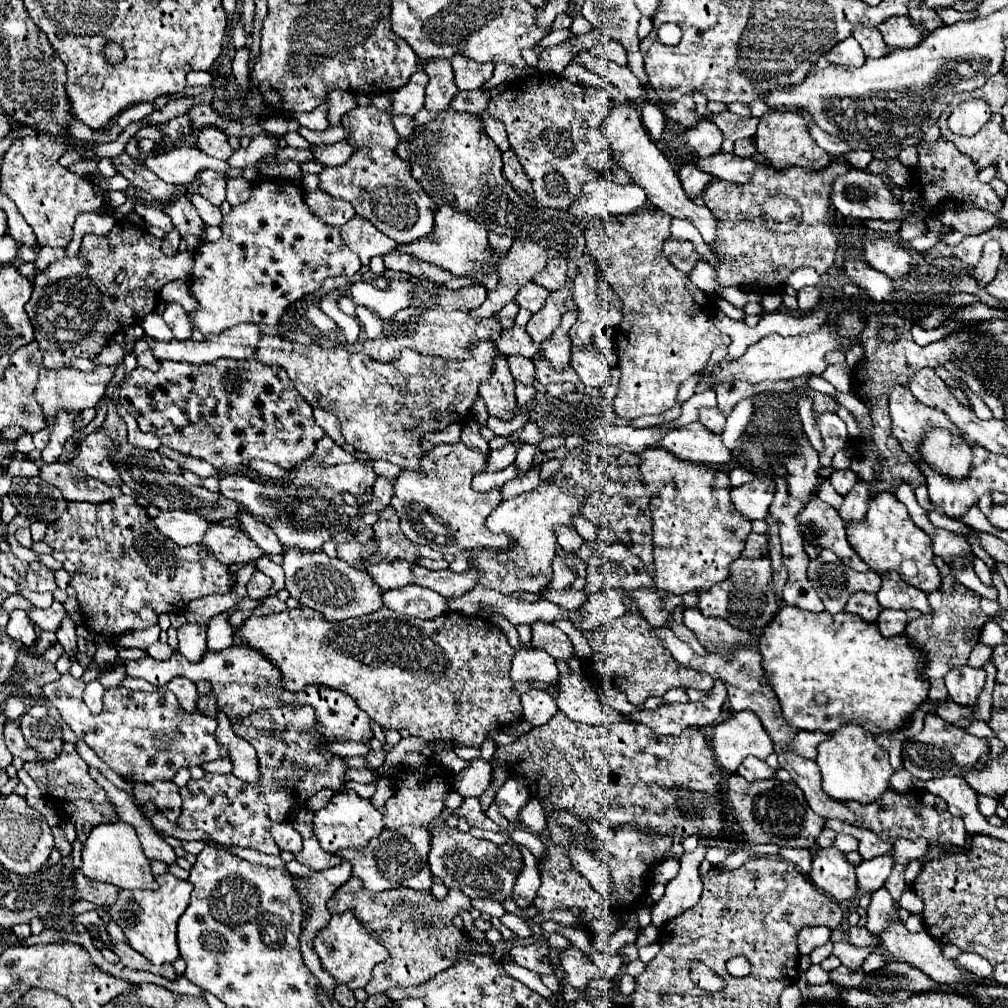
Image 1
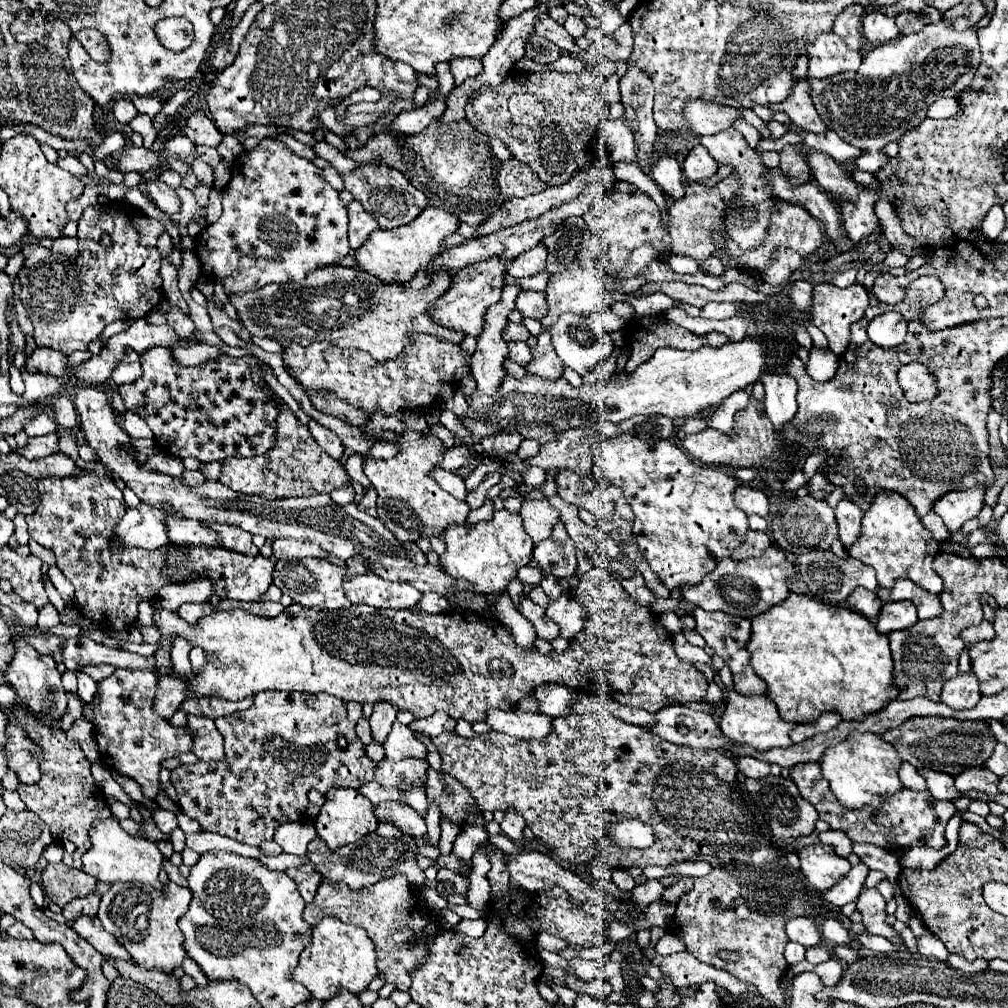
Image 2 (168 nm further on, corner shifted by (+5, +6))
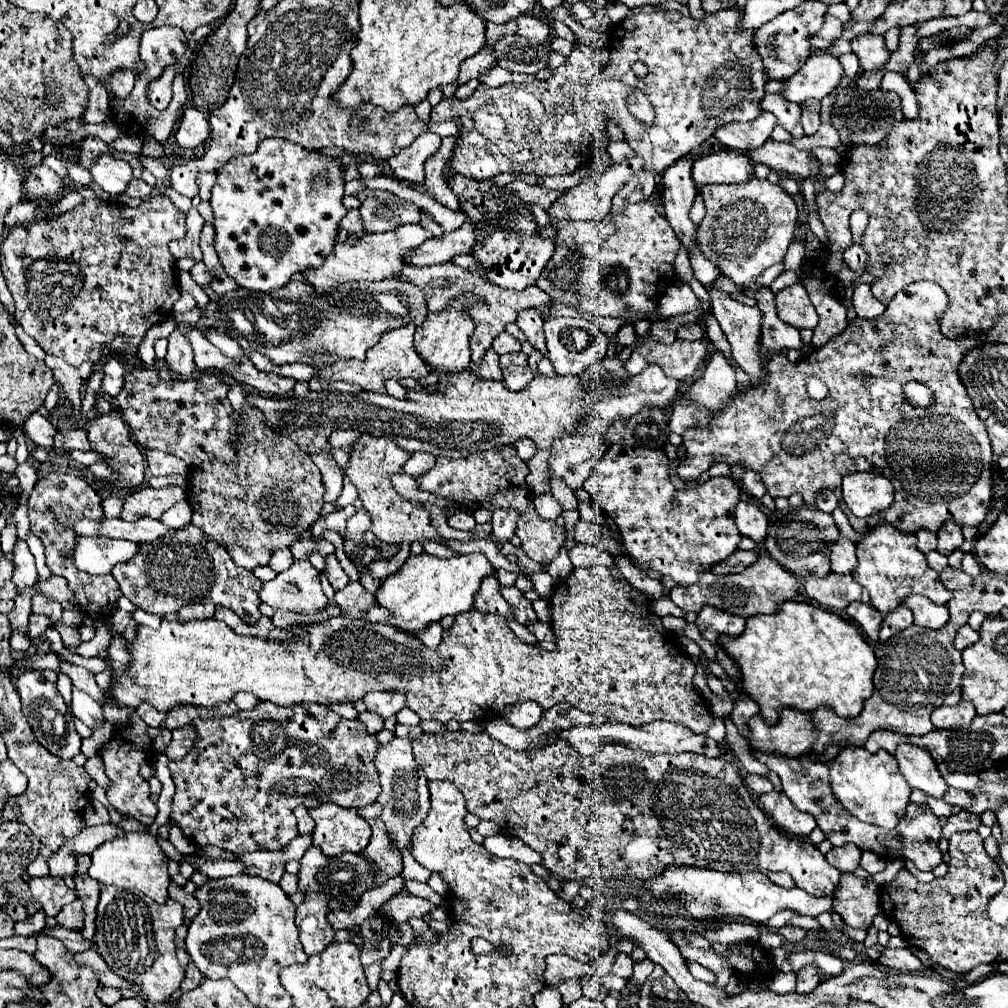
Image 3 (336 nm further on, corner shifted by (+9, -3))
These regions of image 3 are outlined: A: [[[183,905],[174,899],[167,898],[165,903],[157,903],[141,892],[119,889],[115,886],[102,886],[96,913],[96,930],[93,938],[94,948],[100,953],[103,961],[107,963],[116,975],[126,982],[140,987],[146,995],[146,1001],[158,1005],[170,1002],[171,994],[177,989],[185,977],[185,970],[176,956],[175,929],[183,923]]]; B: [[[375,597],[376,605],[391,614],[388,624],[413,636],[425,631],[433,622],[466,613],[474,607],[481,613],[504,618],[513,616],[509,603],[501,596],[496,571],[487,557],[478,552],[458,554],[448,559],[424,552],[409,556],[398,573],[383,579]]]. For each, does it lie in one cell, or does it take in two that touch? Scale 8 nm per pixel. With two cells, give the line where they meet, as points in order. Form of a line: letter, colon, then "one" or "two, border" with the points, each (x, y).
A: one
B: two, border (495, 574), (487, 575), (481, 581), (473, 597), (475, 606)

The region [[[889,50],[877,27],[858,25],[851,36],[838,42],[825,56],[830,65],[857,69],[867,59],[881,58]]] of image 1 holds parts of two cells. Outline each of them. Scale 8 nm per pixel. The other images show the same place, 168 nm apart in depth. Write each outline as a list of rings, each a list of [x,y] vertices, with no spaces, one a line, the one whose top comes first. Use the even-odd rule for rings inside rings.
[[[855,26],[851,31],[851,37],[859,43],[866,59],[881,58],[890,50],[877,27]]]
[[[848,36],[842,42],[838,42],[830,51],[827,51],[825,56],[830,65],[849,69],[857,69],[864,65],[867,60],[861,46],[851,36]]]

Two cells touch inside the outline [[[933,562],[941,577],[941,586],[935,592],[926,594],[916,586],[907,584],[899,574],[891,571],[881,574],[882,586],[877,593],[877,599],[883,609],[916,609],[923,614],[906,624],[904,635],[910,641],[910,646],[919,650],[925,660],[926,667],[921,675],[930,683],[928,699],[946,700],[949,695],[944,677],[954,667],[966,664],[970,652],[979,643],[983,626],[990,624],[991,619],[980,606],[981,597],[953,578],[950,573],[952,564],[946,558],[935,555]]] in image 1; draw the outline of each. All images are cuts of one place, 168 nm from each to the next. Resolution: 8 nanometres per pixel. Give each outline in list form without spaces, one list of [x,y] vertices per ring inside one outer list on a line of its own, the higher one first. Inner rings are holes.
[[[935,555],[933,562],[941,577],[940,588],[927,594],[928,603],[931,604],[933,612],[908,622],[904,635],[910,641],[910,646],[919,650],[925,660],[926,667],[921,675],[930,683],[928,699],[946,700],[949,695],[944,677],[954,667],[966,664],[970,652],[979,643],[983,626],[990,624],[991,619],[980,606],[981,597],[953,578],[950,573],[952,564],[946,558]]]
[[[895,572],[881,574],[882,586],[877,593],[878,602],[883,609],[919,610],[923,615],[932,613],[927,594],[922,590],[907,584]]]

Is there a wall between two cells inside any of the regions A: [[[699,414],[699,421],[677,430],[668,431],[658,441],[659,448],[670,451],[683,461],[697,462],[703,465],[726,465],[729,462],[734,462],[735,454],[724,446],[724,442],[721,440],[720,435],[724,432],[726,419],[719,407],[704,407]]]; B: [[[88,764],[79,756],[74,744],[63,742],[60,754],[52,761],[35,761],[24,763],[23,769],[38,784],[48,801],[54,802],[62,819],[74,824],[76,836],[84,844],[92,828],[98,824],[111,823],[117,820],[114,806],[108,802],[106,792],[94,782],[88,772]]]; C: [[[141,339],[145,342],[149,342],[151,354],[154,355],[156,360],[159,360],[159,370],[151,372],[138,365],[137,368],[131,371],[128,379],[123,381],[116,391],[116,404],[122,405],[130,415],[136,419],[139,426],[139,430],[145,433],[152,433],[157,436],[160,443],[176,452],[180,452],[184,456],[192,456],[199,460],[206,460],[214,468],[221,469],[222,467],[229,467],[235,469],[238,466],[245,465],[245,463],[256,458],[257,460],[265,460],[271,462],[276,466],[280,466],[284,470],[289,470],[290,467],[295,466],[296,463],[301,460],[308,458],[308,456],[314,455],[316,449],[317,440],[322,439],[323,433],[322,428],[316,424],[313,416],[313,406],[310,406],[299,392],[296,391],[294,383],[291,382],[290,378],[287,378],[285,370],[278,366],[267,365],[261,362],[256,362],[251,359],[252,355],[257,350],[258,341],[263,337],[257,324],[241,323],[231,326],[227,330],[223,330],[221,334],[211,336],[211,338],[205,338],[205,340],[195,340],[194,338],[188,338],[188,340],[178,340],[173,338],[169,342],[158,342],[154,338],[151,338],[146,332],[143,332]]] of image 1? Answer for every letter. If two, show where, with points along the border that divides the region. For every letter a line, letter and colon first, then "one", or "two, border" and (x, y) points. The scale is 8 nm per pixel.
A: two, border (698, 421), (709, 429), (719, 435)
B: one
C: two, border (250, 359), (220, 357), (201, 364), (169, 359), (159, 361)

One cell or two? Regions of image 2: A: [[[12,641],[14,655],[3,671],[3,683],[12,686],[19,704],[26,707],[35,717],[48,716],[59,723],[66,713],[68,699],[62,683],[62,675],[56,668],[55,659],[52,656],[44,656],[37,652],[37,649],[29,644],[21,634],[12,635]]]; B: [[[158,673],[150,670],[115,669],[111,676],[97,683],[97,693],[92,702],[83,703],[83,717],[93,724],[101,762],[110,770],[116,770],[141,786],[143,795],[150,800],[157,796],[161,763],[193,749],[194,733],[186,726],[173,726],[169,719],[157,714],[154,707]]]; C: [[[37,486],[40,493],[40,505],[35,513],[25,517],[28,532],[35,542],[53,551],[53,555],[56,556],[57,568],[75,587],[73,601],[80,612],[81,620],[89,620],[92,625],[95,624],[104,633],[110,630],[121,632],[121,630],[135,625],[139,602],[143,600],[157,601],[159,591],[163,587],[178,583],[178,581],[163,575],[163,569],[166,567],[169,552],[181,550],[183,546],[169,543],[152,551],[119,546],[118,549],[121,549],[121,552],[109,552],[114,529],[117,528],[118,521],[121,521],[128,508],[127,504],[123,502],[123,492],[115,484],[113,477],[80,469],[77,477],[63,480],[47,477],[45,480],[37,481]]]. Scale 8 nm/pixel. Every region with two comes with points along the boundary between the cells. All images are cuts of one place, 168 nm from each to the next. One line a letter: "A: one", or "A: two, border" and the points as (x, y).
A: one
B: one
C: one

